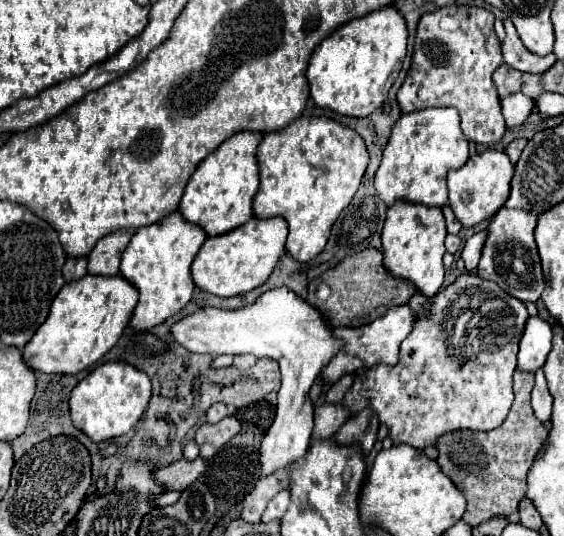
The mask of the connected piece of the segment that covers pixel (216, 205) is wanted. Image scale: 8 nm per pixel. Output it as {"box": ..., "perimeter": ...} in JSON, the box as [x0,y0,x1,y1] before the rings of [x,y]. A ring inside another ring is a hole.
{"box":[179,130,261,236],"perimeter":[[[243,130],[227,138],[209,158],[201,160],[201,166],[193,172],[189,186],[185,188],[183,200],[179,204],[179,212],[207,232],[207,236],[225,234],[241,224],[245,224],[253,216],[253,198],[259,190],[259,164],[257,164],[257,148],[261,142],[261,134]]]}

